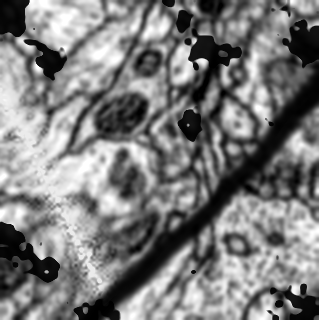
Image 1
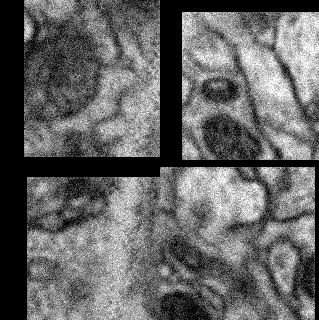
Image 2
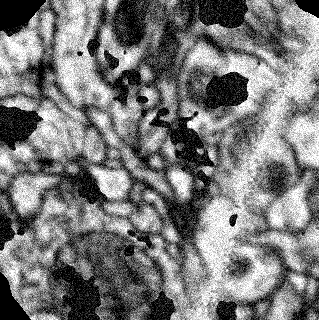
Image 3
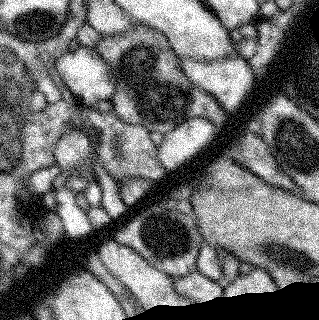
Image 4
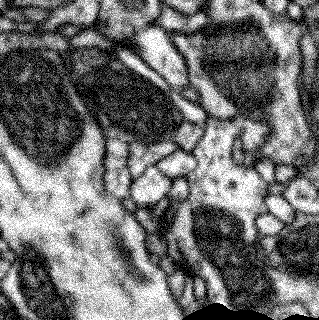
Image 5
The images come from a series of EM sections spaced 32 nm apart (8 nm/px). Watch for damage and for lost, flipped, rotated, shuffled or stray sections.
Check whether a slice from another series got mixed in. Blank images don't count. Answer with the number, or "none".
5

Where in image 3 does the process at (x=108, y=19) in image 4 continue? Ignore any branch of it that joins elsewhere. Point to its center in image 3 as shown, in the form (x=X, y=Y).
(x=290, y=211)

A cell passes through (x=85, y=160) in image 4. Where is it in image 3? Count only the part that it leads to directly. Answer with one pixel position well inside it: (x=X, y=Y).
(x=144, y=218)

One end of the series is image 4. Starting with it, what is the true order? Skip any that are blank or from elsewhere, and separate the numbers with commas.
4, 2, 1, 3

